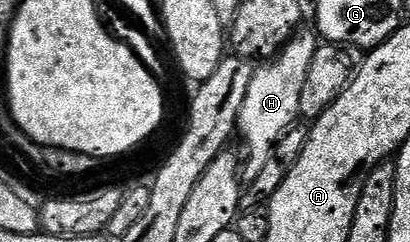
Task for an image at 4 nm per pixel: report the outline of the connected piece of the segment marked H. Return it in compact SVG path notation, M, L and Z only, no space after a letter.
M296 33L274 58L256 65L253 80L249 80L249 92L245 92L245 104L241 104L237 127L238 137L243 137L243 142L247 145L247 158L245 154L241 162L241 178L244 183L257 180L276 144L296 125L300 117L301 88L305 84L309 64L313 64L317 45L314 33L303 33Z

